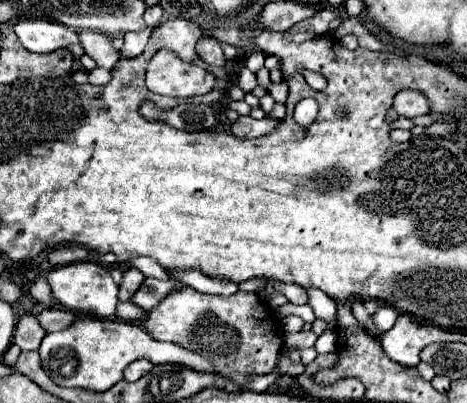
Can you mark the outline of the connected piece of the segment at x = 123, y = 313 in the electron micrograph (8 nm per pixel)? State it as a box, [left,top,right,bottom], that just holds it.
[117,302,145,322]

